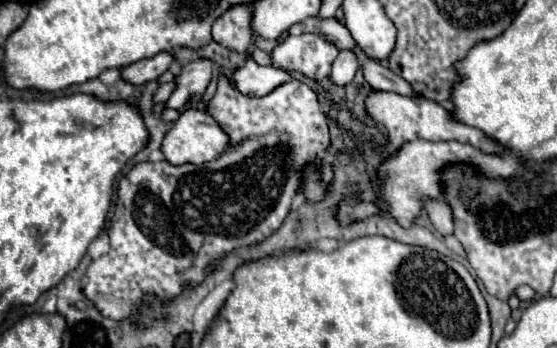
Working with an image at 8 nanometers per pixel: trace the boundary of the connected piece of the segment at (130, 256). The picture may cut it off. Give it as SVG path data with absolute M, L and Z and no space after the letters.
M220 76L218 90L208 102L206 112L230 138L220 158L204 164L182 166L172 166L166 160L142 162L120 178L118 200L108 228L110 250L98 260L92 260L86 270L88 282L82 290L106 318L118 322L128 320L142 330L144 324L138 316L142 308L148 308L148 296L168 304L186 288L202 284L214 270L214 264L220 264L220 260L236 248L254 246L274 234L288 216L292 198L298 194L304 166L330 148L328 118L320 110L318 94L296 78L280 84L262 98L248 98L236 92L228 80Z

